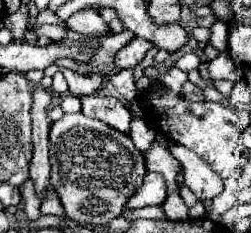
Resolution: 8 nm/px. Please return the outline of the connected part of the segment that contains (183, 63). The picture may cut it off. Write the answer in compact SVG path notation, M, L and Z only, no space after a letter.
M184 53L178 61L176 61L176 67L182 69L182 71L192 71L192 69L198 69L200 65L200 57L196 53Z

